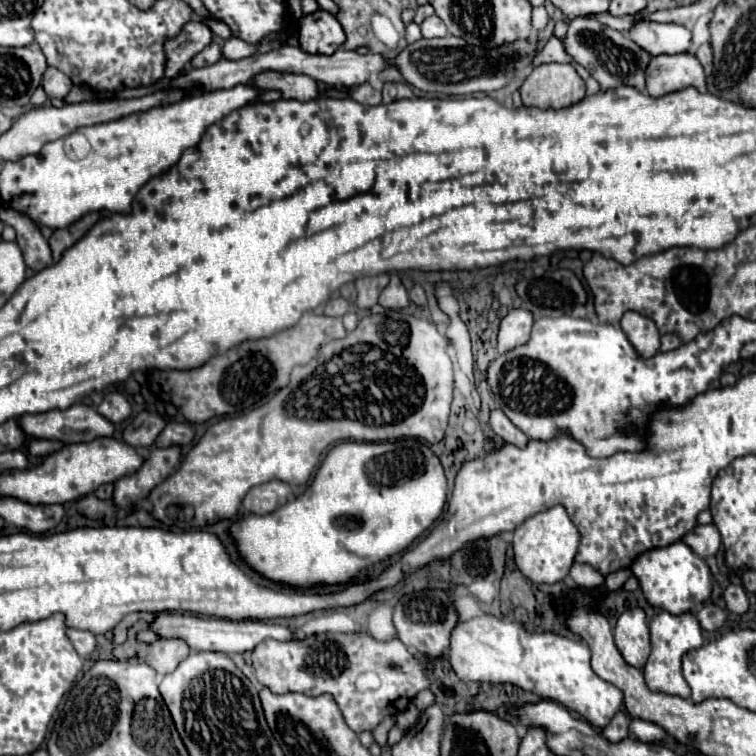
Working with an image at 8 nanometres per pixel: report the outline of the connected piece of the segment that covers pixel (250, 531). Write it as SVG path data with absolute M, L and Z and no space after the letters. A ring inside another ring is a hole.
M413 438L395 442L349 440L333 446L327 452L307 490L307 498L305 494L297 496L295 500L279 506L279 510L265 516L243 516L231 526L229 532L237 540L237 548L243 560L273 582L297 588L341 584L357 576L365 566L399 554L407 546L411 546L413 540L419 538L441 516L445 500L447 478L439 458L431 452L429 446Z

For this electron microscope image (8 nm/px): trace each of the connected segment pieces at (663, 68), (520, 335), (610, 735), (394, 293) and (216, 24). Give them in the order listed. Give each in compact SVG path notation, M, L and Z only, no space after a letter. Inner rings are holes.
M693 54L675 56L653 56L647 70L647 92L653 98L695 86L699 92L707 92L703 66Z
M511 310L499 326L497 334L497 354L505 354L517 346L523 346L529 340L533 318L527 310Z
M617 712L615 718L603 728L603 736L609 742L621 742L629 736L629 718L623 712Z
M395 272L391 274L389 286L381 292L379 304L385 310L401 310L401 308L407 308L409 306L409 294L407 294L405 286L401 284L401 280L399 280L399 276Z
M203 18L203 22L211 28L211 32L215 36L219 36L223 40L229 40L231 38L231 30L229 30L229 26L223 20L219 20L219 18Z

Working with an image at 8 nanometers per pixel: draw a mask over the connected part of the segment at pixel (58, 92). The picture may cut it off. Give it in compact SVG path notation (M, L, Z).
M49 66L45 70L45 74L43 74L41 86L43 86L43 90L45 90L45 94L49 98L65 98L69 94L69 90L71 90L73 84L71 84L71 80L61 70Z

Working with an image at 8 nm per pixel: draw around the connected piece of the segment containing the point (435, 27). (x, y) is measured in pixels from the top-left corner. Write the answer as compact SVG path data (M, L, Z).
M433 14L433 16L425 18L425 22L421 24L421 34L423 34L423 38L445 38L449 32L447 32L443 20Z

